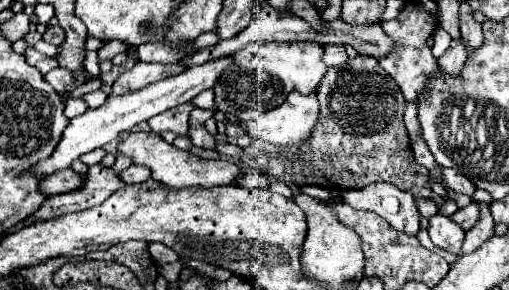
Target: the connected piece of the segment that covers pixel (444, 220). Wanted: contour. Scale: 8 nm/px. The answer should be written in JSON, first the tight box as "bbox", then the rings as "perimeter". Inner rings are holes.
{"bbox":[428,211,464,255],"perimeter":[[[442,211],[432,215],[428,221],[430,221],[428,233],[430,233],[432,243],[440,249],[460,255],[460,247],[464,241],[464,229],[458,223],[454,223],[448,215],[444,215]]]}

